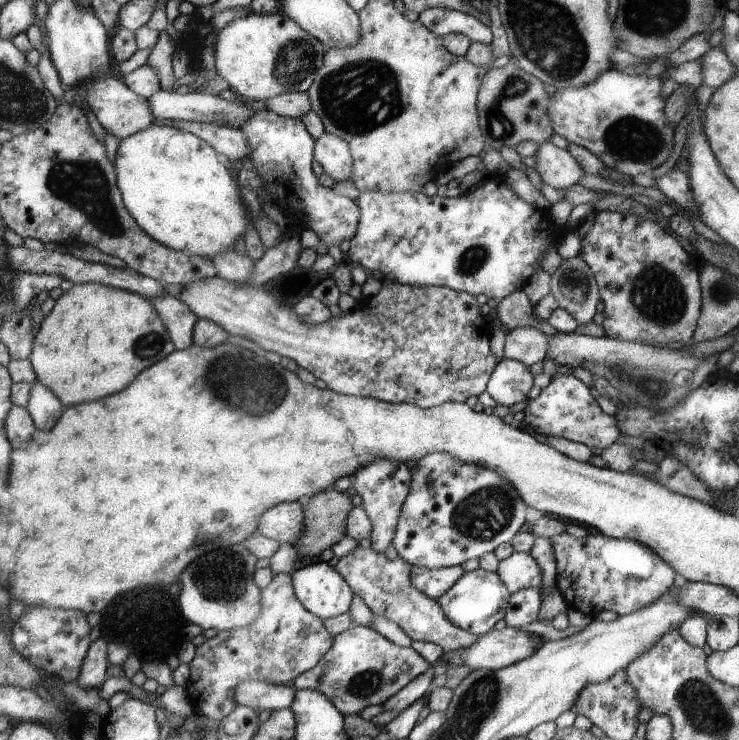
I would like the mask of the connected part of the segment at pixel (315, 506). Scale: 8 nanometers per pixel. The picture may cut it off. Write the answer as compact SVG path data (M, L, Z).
M319 491L314 496L303 502L304 508L304 532L302 536L293 544L293 548L299 558L320 557L327 549L332 549L340 540L347 535L347 516L352 508L350 492Z

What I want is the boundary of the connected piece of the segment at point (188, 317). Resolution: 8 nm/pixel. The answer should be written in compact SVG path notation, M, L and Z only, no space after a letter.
M168 294L152 299L154 309L169 330L170 337L177 349L193 346L194 328L198 316L184 303Z

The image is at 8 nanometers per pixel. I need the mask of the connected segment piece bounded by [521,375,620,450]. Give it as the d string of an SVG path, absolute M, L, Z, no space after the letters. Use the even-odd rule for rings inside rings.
M573 375L554 376L550 384L542 389L538 398L528 399L524 413L522 430L527 425L539 435L561 437L590 448L598 447L604 450L614 444L620 436L620 430L616 428L617 421L600 410L594 396L590 394L590 388Z

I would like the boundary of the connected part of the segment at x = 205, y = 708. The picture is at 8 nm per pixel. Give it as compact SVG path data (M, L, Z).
M276 574L261 592L262 604L257 619L246 627L219 631L216 636L196 647L196 656L189 663L191 676L186 682L186 688L191 706L196 712L209 717L212 722L218 723L237 708L235 689L241 683L265 681L276 685L292 685L299 675L317 667L332 648L334 635L325 628L325 622L320 617L310 613L302 605L293 586L292 574Z

